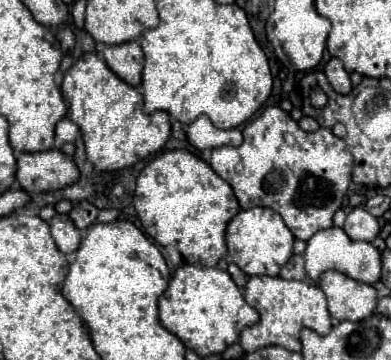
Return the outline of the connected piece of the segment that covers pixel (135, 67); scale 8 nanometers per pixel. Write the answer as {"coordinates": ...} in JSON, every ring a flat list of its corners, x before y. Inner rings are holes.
{"coordinates":[[128,41,122,45,106,45,102,49,102,57,120,79,124,79,134,87,140,85,144,57,138,41]]}

